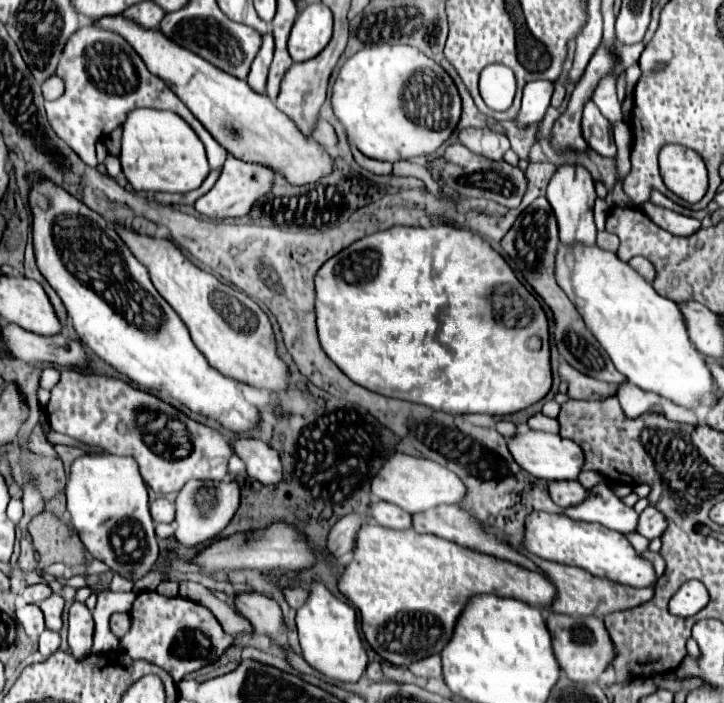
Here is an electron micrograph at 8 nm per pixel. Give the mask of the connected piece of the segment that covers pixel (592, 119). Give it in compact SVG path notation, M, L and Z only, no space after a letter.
M590 100L584 106L584 116L582 116L582 134L588 146L600 154L600 156L614 156L616 146L612 140L612 122L606 120L596 104Z

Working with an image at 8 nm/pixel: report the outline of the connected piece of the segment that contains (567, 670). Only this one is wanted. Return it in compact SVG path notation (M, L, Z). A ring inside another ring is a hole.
M550 612L546 616L548 630L552 634L552 646L554 654L560 662L562 672L576 682L592 684L598 682L602 672L606 672L608 666L612 666L614 658L618 656L616 648L612 646L612 638L608 636L608 630L604 628L604 622L596 616L566 616L566 614L554 614Z

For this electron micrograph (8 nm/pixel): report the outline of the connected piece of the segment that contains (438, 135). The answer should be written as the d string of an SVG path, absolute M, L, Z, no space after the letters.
M366 44L350 56L332 86L332 110L344 124L348 140L374 160L410 160L428 156L442 146L456 124L446 124L434 114L434 102L452 102L452 96L434 94L440 66L418 48L404 44Z

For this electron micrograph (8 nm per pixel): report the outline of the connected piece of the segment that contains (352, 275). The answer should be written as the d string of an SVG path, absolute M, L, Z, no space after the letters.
M436 224L428 228L408 228L408 226L392 226L388 230L364 236L362 240L352 242L342 252L332 256L314 276L314 288L316 288L316 330L318 340L328 358L356 384L374 390L382 396L400 398L416 404L430 406L434 410L450 412L450 414L492 414L492 416L504 416L518 410L528 408L530 404L536 404L542 400L550 386L552 386L552 374L550 374L550 352L548 352L548 322L542 306L538 300L518 282L512 268L506 264L506 260L490 248L488 242L484 242L478 234L460 230L448 224Z

